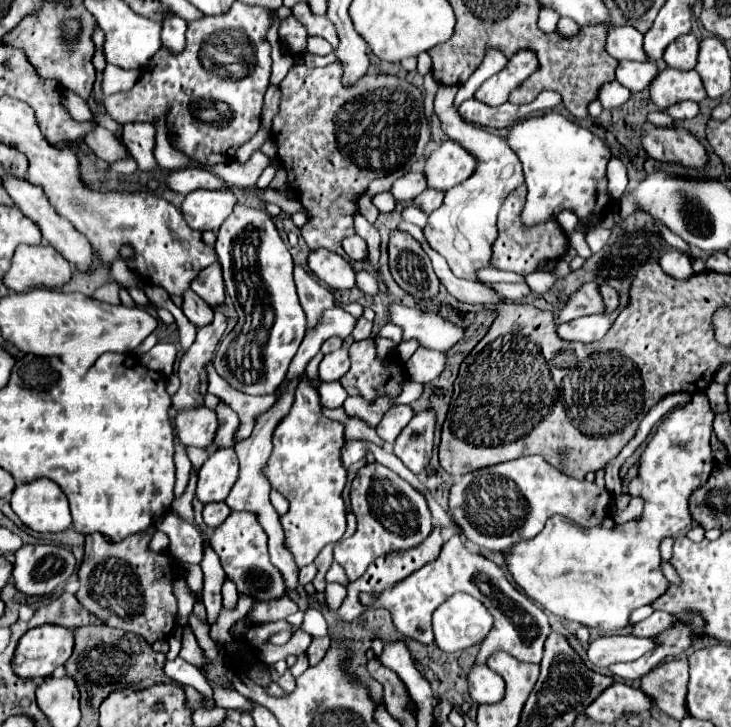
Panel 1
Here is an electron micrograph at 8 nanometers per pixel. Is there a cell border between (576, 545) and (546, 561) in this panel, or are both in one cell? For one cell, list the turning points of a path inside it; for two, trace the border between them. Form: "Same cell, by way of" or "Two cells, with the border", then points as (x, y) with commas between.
Same cell, by way of (547, 561)

